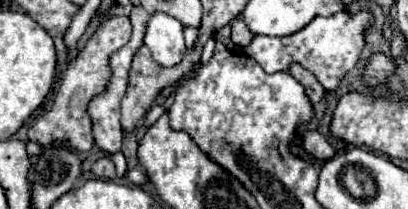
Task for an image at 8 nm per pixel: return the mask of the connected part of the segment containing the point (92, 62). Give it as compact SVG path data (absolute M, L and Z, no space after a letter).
M103 17L95 33L85 41L77 57L69 63L61 89L55 95L55 105L51 111L47 111L37 123L29 127L29 141L45 147L51 141L69 141L73 149L77 151L89 151L93 147L93 133L91 133L91 117L87 113L87 105L91 103L91 97L97 97L99 93L107 91L107 85L111 81L111 65L109 59L115 51L119 51L123 45L129 43L132 35L132 25L129 17Z

